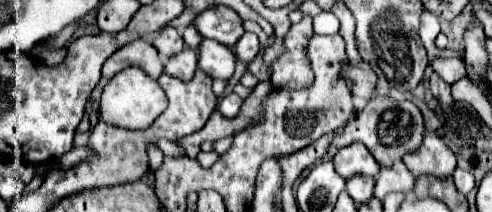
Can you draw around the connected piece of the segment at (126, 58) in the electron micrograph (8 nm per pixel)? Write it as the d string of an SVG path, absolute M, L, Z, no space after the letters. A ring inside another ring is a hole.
M135 39L121 49L117 49L103 65L103 75L113 77L125 67L139 67L153 79L157 79L163 71L163 63L155 51L155 47L145 39Z

